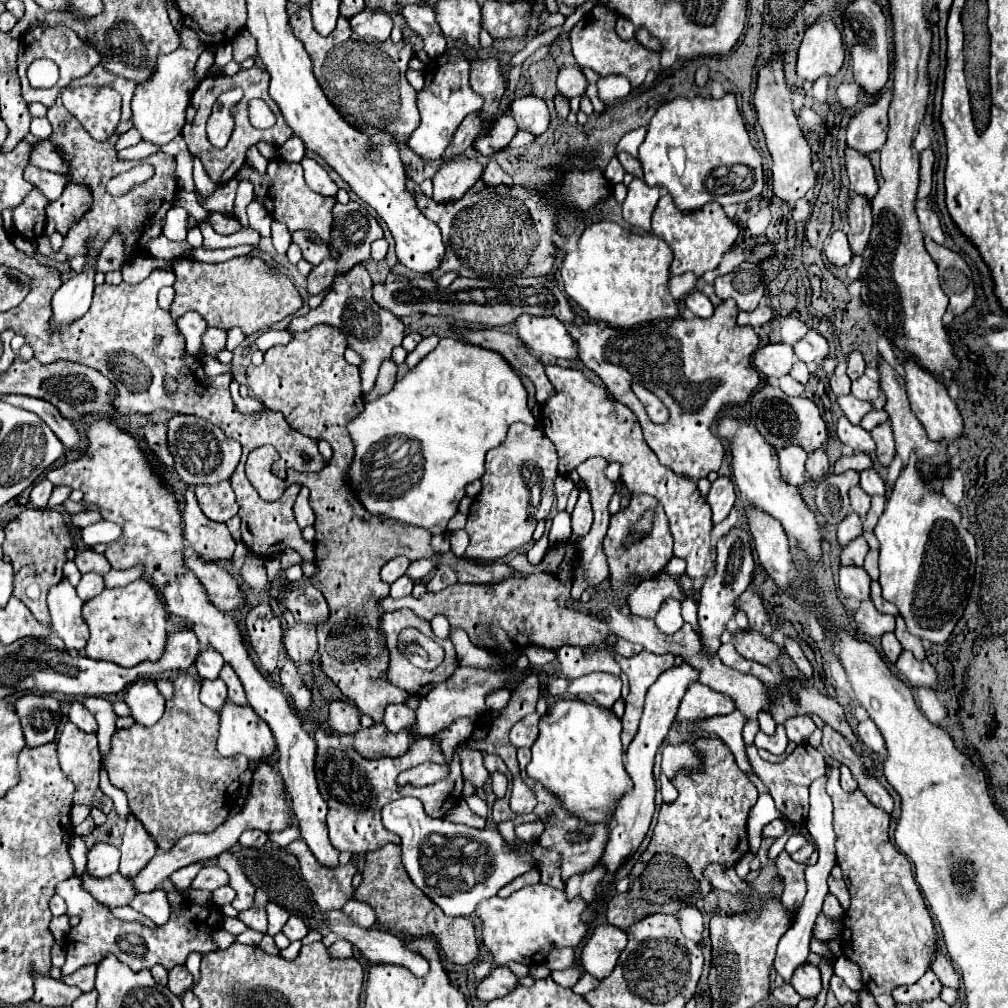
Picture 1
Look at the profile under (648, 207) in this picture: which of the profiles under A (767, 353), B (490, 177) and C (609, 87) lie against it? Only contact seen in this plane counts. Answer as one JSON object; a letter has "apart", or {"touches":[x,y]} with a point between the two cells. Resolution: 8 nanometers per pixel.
{"A":"apart","B":"apart","C":"apart"}

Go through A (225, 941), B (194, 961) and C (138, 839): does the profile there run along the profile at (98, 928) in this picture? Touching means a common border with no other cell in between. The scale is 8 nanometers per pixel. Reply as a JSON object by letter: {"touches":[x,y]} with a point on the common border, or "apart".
{"A":{"touches":[212,939]},"B":{"touches":[190,953]},"C":"apart"}

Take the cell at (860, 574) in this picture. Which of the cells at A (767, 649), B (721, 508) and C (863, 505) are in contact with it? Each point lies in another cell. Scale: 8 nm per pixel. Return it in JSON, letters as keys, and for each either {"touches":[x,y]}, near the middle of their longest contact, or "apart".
{"A":"apart","B":"apart","C":"apart"}

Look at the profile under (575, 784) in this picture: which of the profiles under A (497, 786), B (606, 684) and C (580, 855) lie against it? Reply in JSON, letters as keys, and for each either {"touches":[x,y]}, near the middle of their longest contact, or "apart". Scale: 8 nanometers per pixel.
{"A":"apart","B":{"touches":[599,705]},"C":{"touches":[568,813]}}

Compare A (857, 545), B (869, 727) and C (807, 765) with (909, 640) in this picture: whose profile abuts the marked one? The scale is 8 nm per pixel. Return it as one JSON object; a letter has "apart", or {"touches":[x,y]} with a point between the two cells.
{"A":"apart","B":"apart","C":"apart"}

